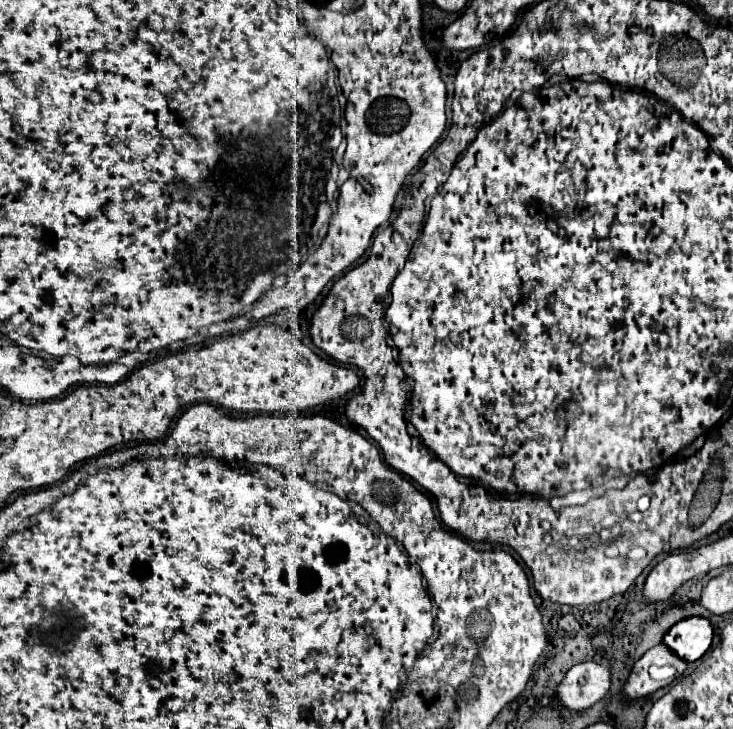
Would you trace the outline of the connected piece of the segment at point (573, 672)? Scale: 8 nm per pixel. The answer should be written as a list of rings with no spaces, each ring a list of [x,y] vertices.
[[[582,662],[566,672],[566,678],[558,686],[558,700],[562,702],[562,706],[570,710],[586,710],[598,700],[602,700],[608,694],[608,690],[610,690],[610,666],[598,662]]]

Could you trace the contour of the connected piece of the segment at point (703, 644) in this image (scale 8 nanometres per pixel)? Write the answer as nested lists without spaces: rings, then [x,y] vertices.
[[[690,616],[680,620],[666,632],[664,644],[670,646],[670,650],[674,650],[686,662],[694,662],[700,656],[704,656],[704,652],[710,648],[712,636],[714,628],[710,620],[700,616]]]

